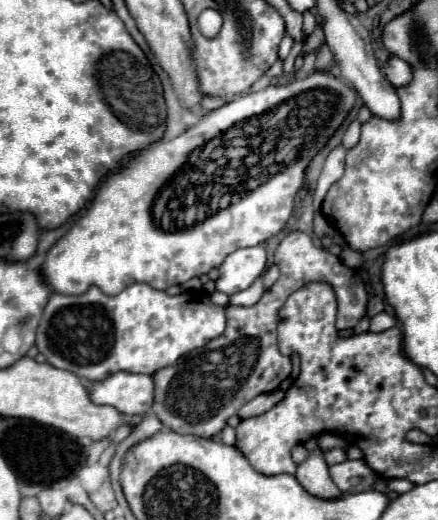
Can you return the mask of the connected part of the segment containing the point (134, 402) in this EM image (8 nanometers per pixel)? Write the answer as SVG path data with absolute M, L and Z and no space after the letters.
M119 371L89 387L91 401L111 405L125 415L145 415L155 399L155 383L151 375L135 375Z

